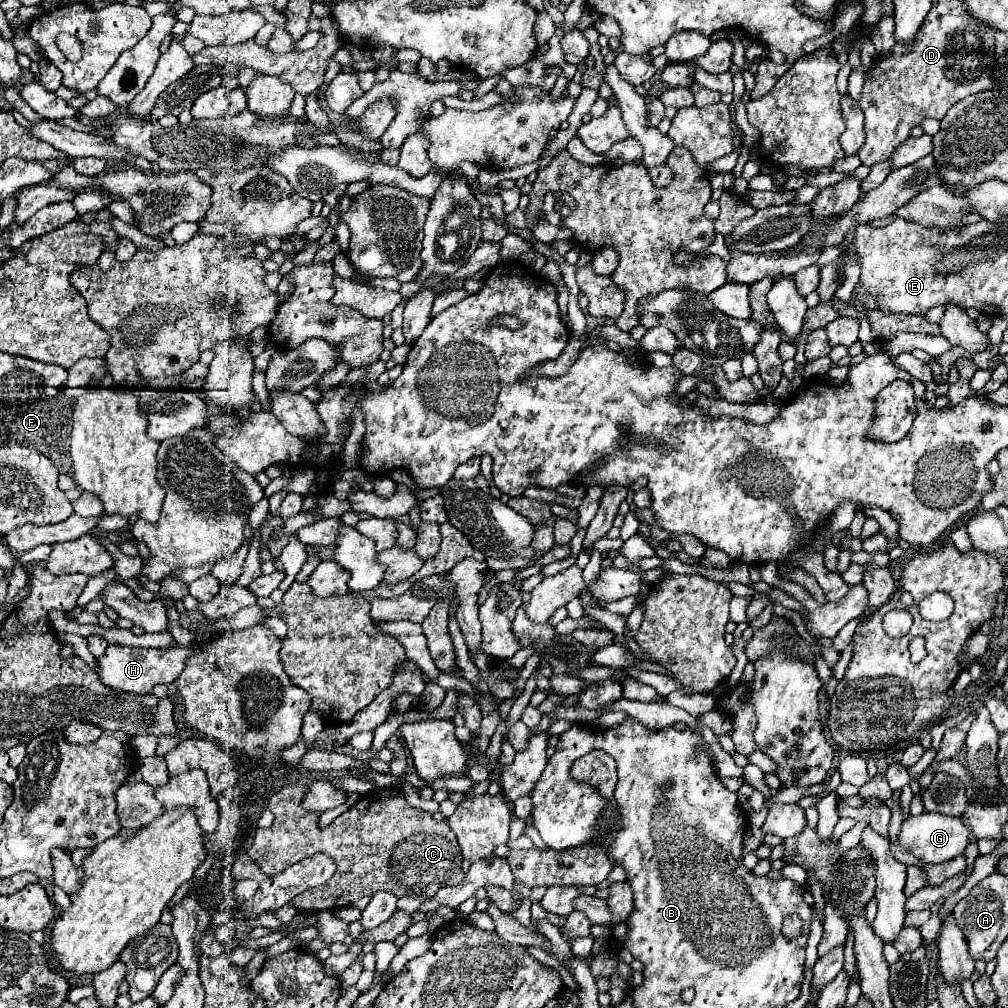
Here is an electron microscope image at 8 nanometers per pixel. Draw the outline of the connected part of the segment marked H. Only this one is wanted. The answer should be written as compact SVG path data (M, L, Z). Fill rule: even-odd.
M110 644L104 652L104 656L100 656L96 660L98 674L100 674L102 684L106 684L114 690L150 694L156 684L172 684L180 676L190 650L192 650L192 646L188 646L188 648L174 646L174 648L162 650L162 648L130 648L130 646Z

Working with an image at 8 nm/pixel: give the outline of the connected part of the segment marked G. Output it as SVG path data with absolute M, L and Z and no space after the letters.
M922 812L920 816L908 816L902 822L902 830L896 838L898 846L910 854L914 854L918 860L924 864L940 864L948 862L950 858L964 854L966 846L970 840L970 828L962 818L956 816L944 816L944 814L934 814L934 812Z

